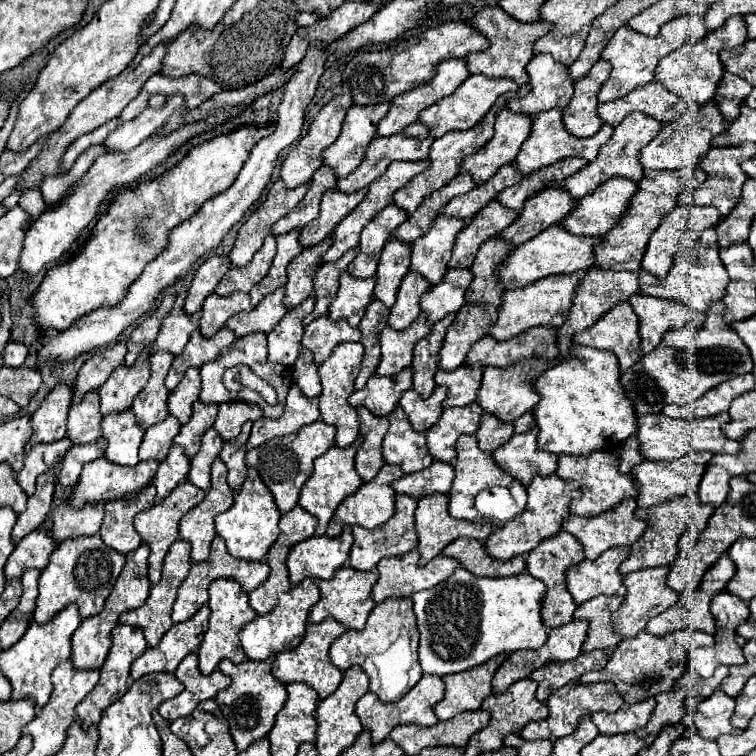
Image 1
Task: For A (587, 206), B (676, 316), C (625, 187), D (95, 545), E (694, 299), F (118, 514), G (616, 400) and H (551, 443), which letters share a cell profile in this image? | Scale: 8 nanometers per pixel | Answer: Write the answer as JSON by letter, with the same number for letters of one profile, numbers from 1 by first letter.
{"A":1,"B":2,"C":1,"D":3,"E":4,"F":5,"G":6,"H":6}

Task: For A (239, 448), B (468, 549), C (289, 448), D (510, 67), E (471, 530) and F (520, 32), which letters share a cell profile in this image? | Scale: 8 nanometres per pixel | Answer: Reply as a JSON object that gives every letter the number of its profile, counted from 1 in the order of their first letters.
{"A":1,"B":2,"C":3,"D":4,"E":5,"F":4}

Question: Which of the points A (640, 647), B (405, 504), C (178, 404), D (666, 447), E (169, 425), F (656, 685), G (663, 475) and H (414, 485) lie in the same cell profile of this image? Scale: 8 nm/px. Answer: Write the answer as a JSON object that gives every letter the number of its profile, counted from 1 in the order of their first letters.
{"A":1,"B":2,"C":3,"D":4,"E":5,"F":1,"G":6,"H":7}

